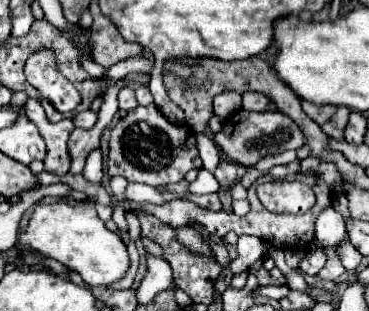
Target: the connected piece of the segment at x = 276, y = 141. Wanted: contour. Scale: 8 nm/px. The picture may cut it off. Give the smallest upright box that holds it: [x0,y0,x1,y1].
[213,110,305,168]

